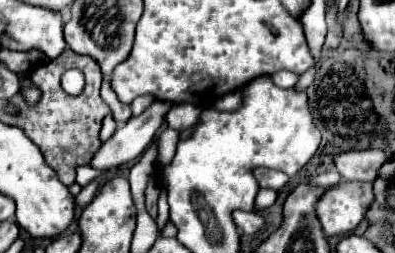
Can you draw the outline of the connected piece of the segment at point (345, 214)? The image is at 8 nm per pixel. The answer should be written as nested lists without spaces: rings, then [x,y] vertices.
[[[342,182],[340,186],[326,190],[316,204],[324,234],[344,236],[352,232],[362,222],[372,202],[372,184],[366,182]]]

